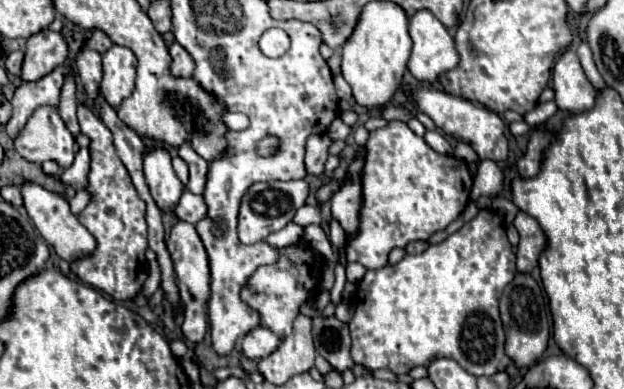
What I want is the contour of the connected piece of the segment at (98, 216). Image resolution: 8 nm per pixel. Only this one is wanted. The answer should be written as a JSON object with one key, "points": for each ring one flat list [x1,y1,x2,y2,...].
{"points":[[87,106,77,110,81,132,91,140,91,170,87,176,85,190,91,194,87,208,79,214,79,222,93,234,97,246,91,254,71,262,71,272,91,284,93,288,109,294,113,300,133,300,147,280,147,222,145,222,145,202,137,194,129,170,121,166,117,150,113,150,113,134,101,122,101,118]]}

